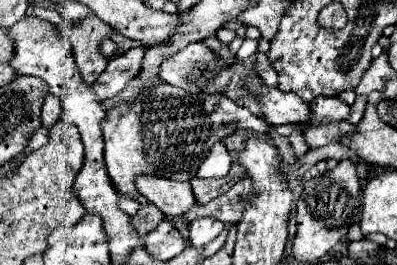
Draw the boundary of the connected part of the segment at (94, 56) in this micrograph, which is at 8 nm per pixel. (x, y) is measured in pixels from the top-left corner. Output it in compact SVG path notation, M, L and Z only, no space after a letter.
M92 16L80 24L72 24L72 28L58 28L62 38L72 46L76 56L76 66L88 86L96 82L96 78L106 68L106 58L100 54L100 42L110 38L114 28L100 22L100 18Z

